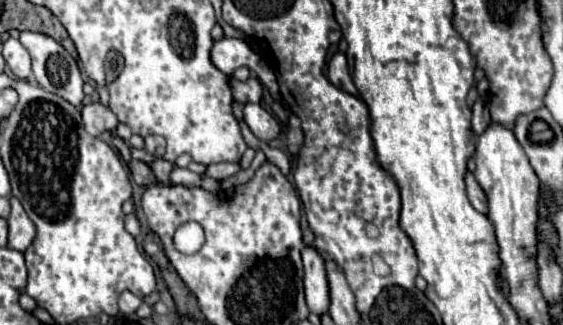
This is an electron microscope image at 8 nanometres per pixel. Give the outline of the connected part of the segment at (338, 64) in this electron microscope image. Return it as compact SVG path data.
M335 54L327 66L327 78L329 82L333 82L337 88L345 90L345 92L351 92L351 94L357 94L357 88L353 84L353 78L349 74L349 68L347 68L347 58L345 54Z

